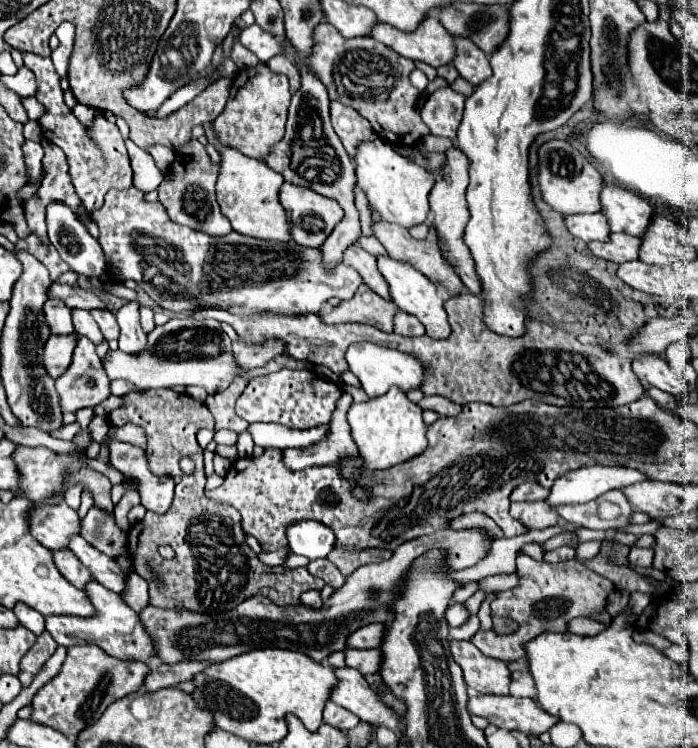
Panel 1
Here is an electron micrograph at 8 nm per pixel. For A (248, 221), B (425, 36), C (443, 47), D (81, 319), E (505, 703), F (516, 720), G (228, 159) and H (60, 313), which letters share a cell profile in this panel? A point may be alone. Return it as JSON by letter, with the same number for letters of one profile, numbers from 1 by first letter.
{"A":1,"B":2,"C":2,"D":3,"E":4,"F":4,"G":1,"H":5}

